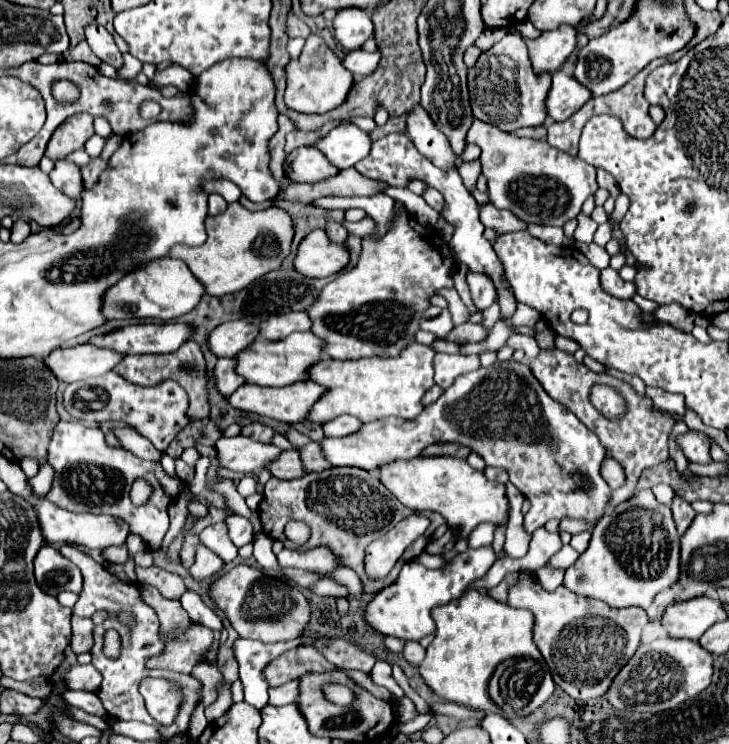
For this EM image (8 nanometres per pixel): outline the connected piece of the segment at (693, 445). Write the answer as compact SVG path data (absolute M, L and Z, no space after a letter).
M688 431L686 435L678 437L678 443L680 443L684 455L688 457L688 461L694 461L694 463L700 463L700 465L712 463L708 437L704 433L700 433L700 431L694 431L694 433Z

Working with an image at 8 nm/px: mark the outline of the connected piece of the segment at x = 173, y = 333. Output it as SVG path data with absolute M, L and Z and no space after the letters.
M180 323L164 325L128 325L124 329L110 331L106 335L90 337L90 345L112 349L120 355L140 355L140 353L172 353L186 339L190 339L192 329Z

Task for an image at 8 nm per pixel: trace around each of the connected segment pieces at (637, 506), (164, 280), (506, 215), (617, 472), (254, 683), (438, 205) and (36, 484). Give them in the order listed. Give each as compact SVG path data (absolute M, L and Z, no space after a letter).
M650 489L620 503L594 527L588 549L566 569L564 587L578 595L600 599L612 607L646 609L654 597L680 579L680 535L672 511L658 503Z
M162 257L146 261L144 265L128 271L118 283L108 287L102 297L102 317L106 321L112 319L176 319L188 311L192 311L200 297L204 295L204 287L190 273L184 261Z
M492 203L480 207L480 221L484 227L490 227L496 231L496 235L504 235L504 233L514 233L514 231L524 231L528 225L524 221L520 221L514 213L510 211L502 211L492 207Z
M612 457L604 459L604 463L600 467L600 473L602 473L604 481L608 485L612 485L612 489L618 489L624 483L624 471L622 471L620 463L616 463Z
M315 635L298 637L286 643L262 643L252 639L236 639L234 653L240 663L240 681L244 685L244 701L256 709L262 709L268 703L268 683L262 677L262 669L284 651L302 643L312 646L315 640Z
M430 185L426 187L426 191L422 193L422 197L426 199L426 203L430 205L430 207L434 207L436 211L440 211L442 207L444 207L444 199L442 199L442 195L440 195L440 191L436 191L436 189L432 189Z
M44 465L44 467L40 467L40 471L38 471L38 475L36 477L32 477L32 479L28 479L30 483L30 491L36 495L36 497L42 497L48 489L50 489L50 483L52 483L52 469L48 469L48 465Z

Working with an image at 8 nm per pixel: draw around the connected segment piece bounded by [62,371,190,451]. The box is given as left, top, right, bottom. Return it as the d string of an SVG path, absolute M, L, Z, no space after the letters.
M112 371L94 379L84 379L68 385L68 389L64 391L62 405L78 421L94 421L94 423L124 421L126 425L134 427L142 437L150 439L158 451L166 451L176 433L190 423L190 419L186 417L188 397L186 391L180 385L176 385L176 381L164 381L160 383L160 387L148 389L132 385L130 381Z

